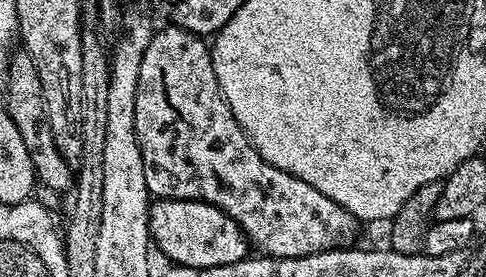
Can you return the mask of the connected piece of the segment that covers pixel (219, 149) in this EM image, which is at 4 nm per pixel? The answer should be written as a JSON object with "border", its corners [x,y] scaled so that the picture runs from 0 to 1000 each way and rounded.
{"border":[[[358,83],[346,87],[346,94],[346,105],[327,105],[315,119],[311,152],[298,173],[296,213],[290,220],[288,282],[282,285],[280,495],[288,516],[288,552],[296,567],[298,661],[305,668],[309,708],[319,718],[358,718],[362,726],[420,726],[442,740],[498,819],[510,874],[523,895],[527,884],[533,895],[527,903],[535,917],[553,928],[626,928],[638,913],[671,913],[677,899],[710,899],[728,888],[733,881],[730,838],[743,823],[735,787],[710,747],[685,733],[685,718],[677,718],[677,704],[660,704],[660,690],[652,690],[652,675],[636,675],[636,661],[562,603],[527,545],[514,502],[508,498],[508,477],[492,455],[488,430],[475,412],[471,372],[459,350],[455,314],[447,300],[447,271],[438,256],[438,213],[428,152],[407,119],[370,105]]]}

